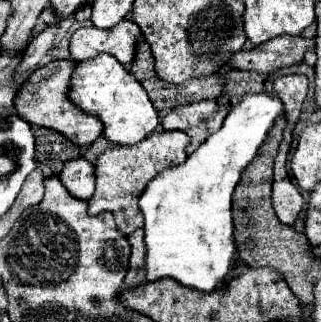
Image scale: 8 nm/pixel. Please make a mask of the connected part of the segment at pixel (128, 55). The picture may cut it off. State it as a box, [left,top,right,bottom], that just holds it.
[69,19,139,69]

